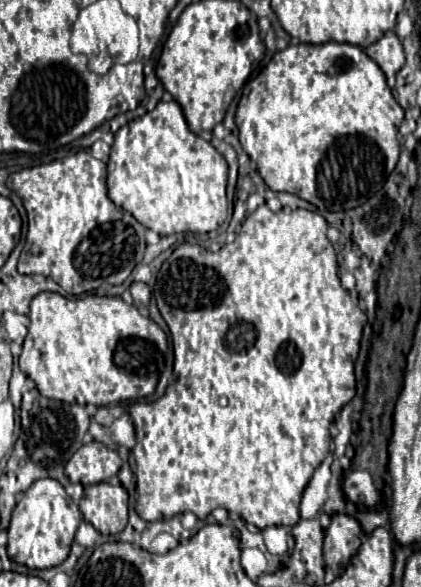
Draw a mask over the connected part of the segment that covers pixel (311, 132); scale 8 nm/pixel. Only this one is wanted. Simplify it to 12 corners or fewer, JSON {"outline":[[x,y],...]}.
{"outline":[[288,45],[244,85],[272,191],[354,209],[404,111],[360,47]]}

